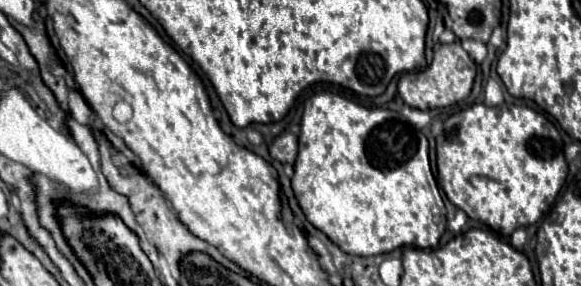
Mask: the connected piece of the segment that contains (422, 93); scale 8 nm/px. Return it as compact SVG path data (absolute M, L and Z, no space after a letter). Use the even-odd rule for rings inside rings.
M460 40L449 44L437 44L435 56L430 65L423 72L415 76L405 74L398 82L398 94L405 104L421 110L445 108L451 106L463 98L469 96L473 80L477 74L476 63L469 58L469 54L463 49Z

